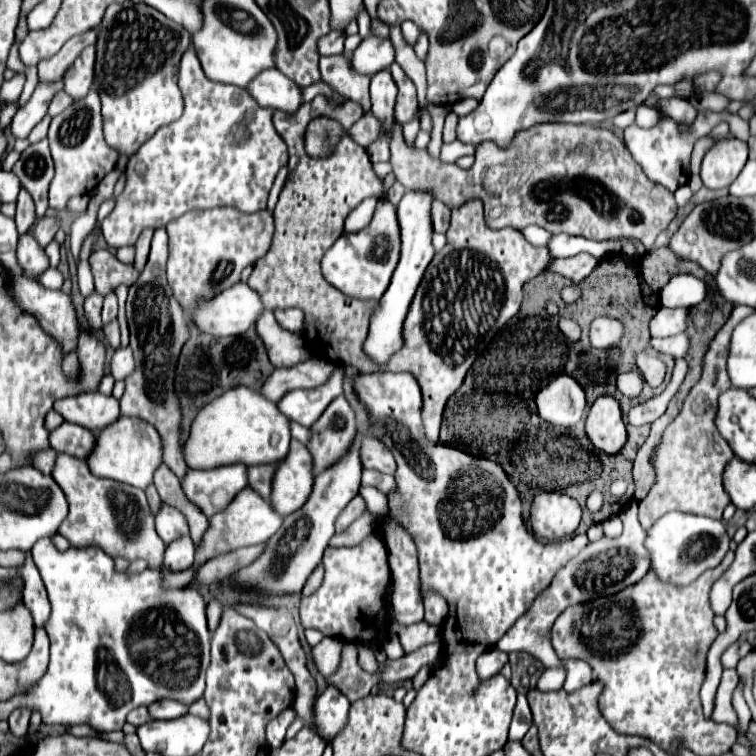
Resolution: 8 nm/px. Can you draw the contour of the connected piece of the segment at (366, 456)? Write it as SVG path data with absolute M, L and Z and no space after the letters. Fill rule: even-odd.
M364 437L362 439L362 469L378 469L380 473L394 473L396 471L396 461L392 453L382 445L382 441L374 437Z

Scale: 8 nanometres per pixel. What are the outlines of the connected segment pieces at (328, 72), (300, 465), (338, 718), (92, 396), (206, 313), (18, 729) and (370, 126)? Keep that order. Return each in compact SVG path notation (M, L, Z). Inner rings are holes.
M344 55L320 57L318 69L322 73L322 81L328 83L336 93L340 93L350 101L358 101L364 113L370 109L370 97L368 97L370 77L354 73L348 57Z
M292 439L288 457L278 463L278 473L274 473L274 489L270 493L270 503L278 513L290 515L306 503L312 485L312 455L302 443Z
M332 685L326 687L326 691L316 697L312 707L314 731L332 743L332 739L346 727L348 709L350 701L338 689Z
M100 391L58 399L54 403L54 411L58 411L64 421L78 423L92 433L100 433L106 425L114 423L120 417L118 401L114 397L102 395Z
M236 283L228 289L224 289L222 293L218 293L218 297L212 297L210 301L200 301L192 315L192 323L202 333L208 333L214 337L230 337L230 335L240 335L250 325L254 325L256 317L262 311L264 311L264 305L260 301L260 295L254 293L254 289L250 289L246 283Z
M14 709L14 713L8 717L10 731L16 737L24 737L28 731L28 721L30 721L30 713L26 713L26 709Z
M366 113L360 121L356 121L348 129L350 137L354 137L354 141L358 141L358 145L362 147L368 147L378 137L378 131L380 131L380 121L372 117L372 113Z

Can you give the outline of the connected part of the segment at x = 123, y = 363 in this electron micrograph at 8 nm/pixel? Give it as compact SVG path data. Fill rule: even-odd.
M116 349L112 361L110 361L110 373L114 375L114 379L124 379L126 375L130 375L134 371L134 357L132 357L132 349Z

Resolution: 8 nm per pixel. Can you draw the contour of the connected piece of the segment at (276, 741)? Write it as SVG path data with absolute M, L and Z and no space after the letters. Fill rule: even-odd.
M288 707L286 711L282 711L276 719L272 719L266 727L266 739L270 743L270 747L278 747L282 745L284 737L286 737L286 729L292 725L292 721L296 719L296 711L294 707Z

